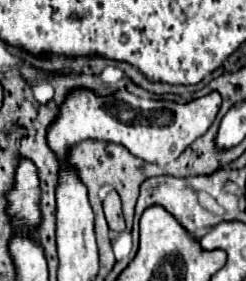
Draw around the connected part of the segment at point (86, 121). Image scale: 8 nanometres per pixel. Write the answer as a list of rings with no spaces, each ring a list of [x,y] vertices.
[[[87,89],[71,93],[61,105],[59,117],[47,131],[47,141],[59,159],[67,157],[69,147],[79,141],[95,139],[123,145],[131,155],[165,165],[175,161],[197,137],[201,137],[213,123],[221,107],[219,93],[209,93],[187,105],[169,101],[145,101],[127,91],[117,91],[111,97],[97,97]]]

